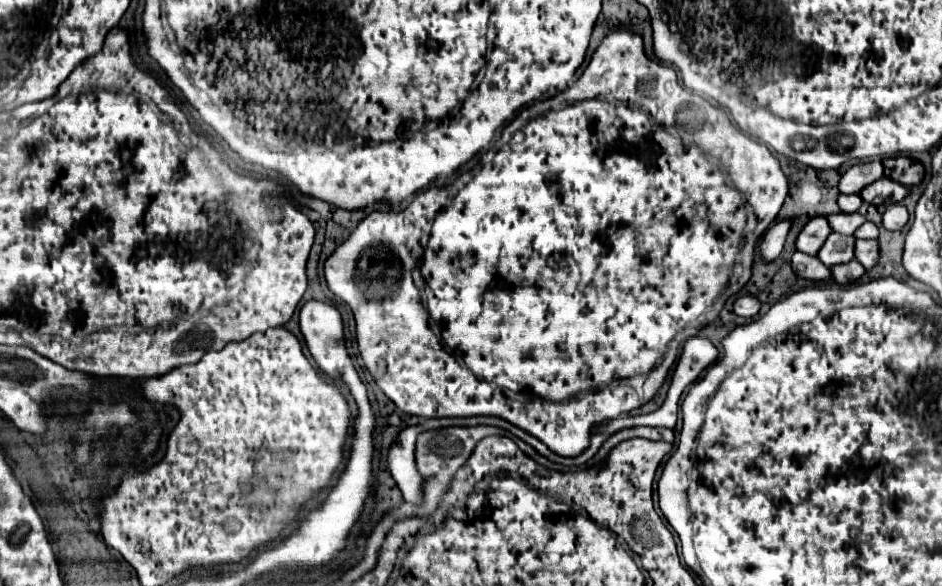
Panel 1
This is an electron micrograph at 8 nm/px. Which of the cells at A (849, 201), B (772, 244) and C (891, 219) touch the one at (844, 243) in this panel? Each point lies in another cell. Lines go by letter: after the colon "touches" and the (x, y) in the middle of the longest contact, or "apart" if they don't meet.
A: apart
B: apart
C: apart

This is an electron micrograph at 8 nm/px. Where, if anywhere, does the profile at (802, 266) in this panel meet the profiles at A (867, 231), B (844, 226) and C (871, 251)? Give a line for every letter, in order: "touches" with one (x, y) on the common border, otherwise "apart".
A: apart
B: apart
C: apart

